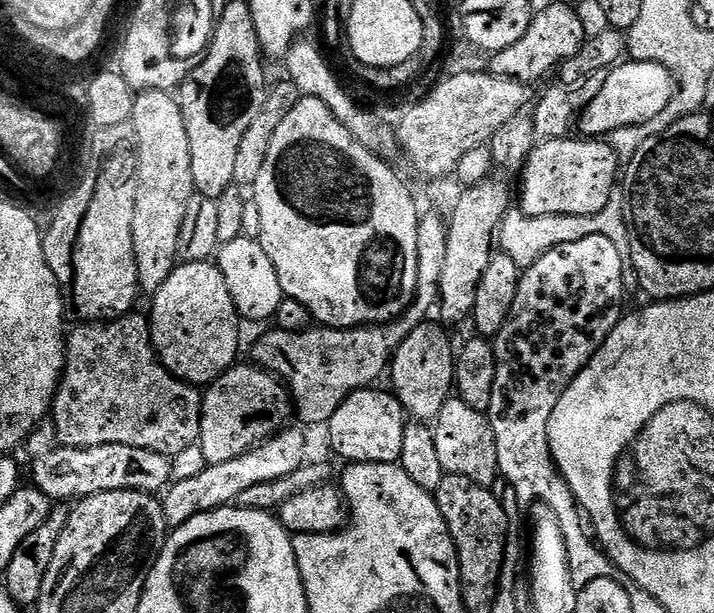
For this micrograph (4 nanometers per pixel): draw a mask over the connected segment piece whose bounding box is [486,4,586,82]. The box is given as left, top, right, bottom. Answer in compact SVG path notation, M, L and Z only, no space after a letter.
M548 4L544 9L537 11L532 17L530 26L514 46L506 46L506 50L491 53L487 71L496 76L505 76L515 80L533 82L540 80L548 71L559 69L564 61L576 55L585 42L586 33L578 19L575 7L568 8L565 12L559 12L554 5Z

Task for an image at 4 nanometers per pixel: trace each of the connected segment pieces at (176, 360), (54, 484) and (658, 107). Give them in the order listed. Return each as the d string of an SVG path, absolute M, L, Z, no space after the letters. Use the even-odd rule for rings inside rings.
M203 260L177 263L176 268L162 282L162 286L151 297L150 327L152 329L152 347L157 356L174 375L193 386L207 386L213 380L237 363L240 352L240 327L242 321L236 313L234 298L230 298L230 289L226 287L226 278L222 278L215 263Z
M107 444L89 448L56 446L53 452L44 452L32 464L31 483L54 502L79 501L86 496L110 490L134 490L160 494L172 480L172 462L161 452L142 450L138 446Z
M645 60L621 62L603 80L604 85L589 102L584 117L578 120L578 124L584 127L583 135L588 138L604 138L619 128L645 124L650 122L650 118L658 118L658 114L670 106L678 87L677 77L666 66Z

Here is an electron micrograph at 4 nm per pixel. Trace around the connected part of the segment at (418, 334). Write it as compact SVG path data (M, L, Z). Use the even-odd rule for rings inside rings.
M425 322L415 328L406 342L402 342L402 346L396 349L390 361L391 391L400 399L405 413L420 422L435 421L438 410L442 410L454 392L454 344L452 348L447 334L443 332L445 329L439 323L432 323Z

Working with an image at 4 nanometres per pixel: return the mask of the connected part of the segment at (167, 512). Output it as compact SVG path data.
M285 427L275 436L260 441L255 448L230 462L209 464L208 468L202 470L202 474L197 474L195 478L175 481L162 496L164 517L169 529L180 528L198 514L229 507L236 501L238 494L242 494L242 490L250 490L250 486L258 486L258 482L274 482L298 470L298 466L306 460L304 436L298 429L292 427Z

